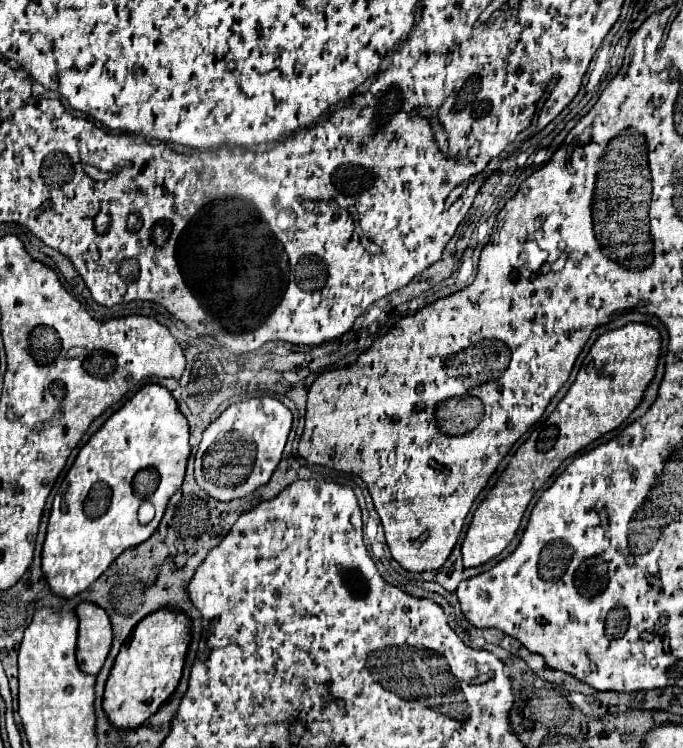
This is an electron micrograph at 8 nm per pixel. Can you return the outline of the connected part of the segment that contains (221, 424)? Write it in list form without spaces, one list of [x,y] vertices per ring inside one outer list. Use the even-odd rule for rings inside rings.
[[[273,396],[231,404],[203,432],[195,454],[197,486],[219,502],[231,502],[267,484],[281,460],[287,436],[291,432],[291,420],[289,408]]]

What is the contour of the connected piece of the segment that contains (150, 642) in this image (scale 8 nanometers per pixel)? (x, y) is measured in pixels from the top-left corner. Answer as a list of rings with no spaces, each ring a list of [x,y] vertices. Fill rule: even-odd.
[[[165,608],[165,612],[155,612],[153,616],[147,616],[145,620],[141,620],[141,624],[137,624],[137,628],[129,634],[129,640],[125,640],[125,644],[121,646],[103,692],[103,710],[115,732],[139,728],[173,694],[183,672],[187,646],[189,646],[189,620],[181,612]]]

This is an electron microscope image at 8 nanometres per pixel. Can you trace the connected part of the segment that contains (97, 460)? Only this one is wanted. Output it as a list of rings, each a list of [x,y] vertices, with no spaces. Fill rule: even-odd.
[[[147,384],[143,386],[131,402],[125,402],[89,440],[87,444],[79,450],[71,470],[67,472],[65,480],[61,482],[49,524],[47,524],[47,534],[43,542],[43,552],[41,552],[41,570],[45,574],[45,582],[49,584],[51,592],[61,598],[73,598],[79,592],[87,590],[93,582],[99,580],[99,576],[113,564],[113,560],[127,548],[137,546],[145,542],[155,528],[159,526],[163,512],[171,500],[171,496],[181,488],[183,476],[185,476],[185,462],[189,458],[189,426],[185,416],[179,412],[177,402],[173,400],[171,392],[157,386],[157,384]],[[151,468],[161,476],[161,482],[151,496],[151,504],[155,506],[155,518],[149,524],[141,524],[137,520],[137,510],[141,506],[141,500],[133,496],[131,482],[133,476],[143,470]]]

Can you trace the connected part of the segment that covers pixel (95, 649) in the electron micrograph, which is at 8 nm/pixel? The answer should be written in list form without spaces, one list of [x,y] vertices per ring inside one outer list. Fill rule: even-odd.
[[[81,602],[77,608],[79,640],[77,640],[77,664],[85,674],[97,674],[111,648],[111,624],[103,608],[97,604]]]

